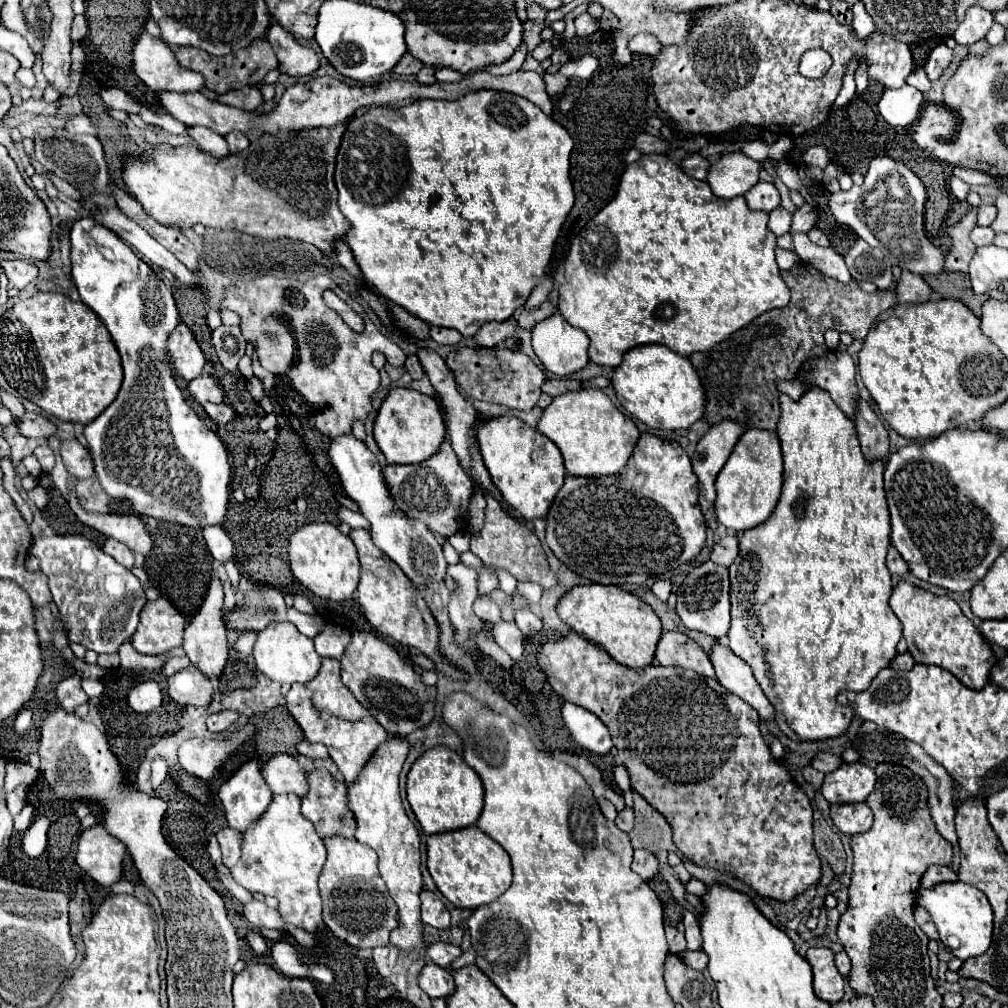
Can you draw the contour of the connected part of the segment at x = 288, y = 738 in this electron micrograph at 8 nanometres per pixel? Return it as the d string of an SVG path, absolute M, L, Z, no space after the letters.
M285 707L269 709L261 715L249 717L249 723L257 727L255 745L257 753L267 763L275 753L297 755L297 743L303 741L303 731Z

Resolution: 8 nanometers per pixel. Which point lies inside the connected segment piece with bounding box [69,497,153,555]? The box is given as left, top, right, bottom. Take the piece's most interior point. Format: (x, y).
(128, 529)

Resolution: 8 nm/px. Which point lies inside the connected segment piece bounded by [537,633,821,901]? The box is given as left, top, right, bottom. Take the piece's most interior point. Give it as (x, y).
(695, 752)

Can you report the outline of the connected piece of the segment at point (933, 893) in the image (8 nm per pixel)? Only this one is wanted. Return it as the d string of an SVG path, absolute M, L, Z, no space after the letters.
M963 881L939 883L931 889L919 889L917 905L929 913L933 925L939 931L941 943L955 957L967 961L969 957L983 955L989 949L991 937L993 937L993 911L991 911L991 905L983 891L979 891L973 885L967 885Z

